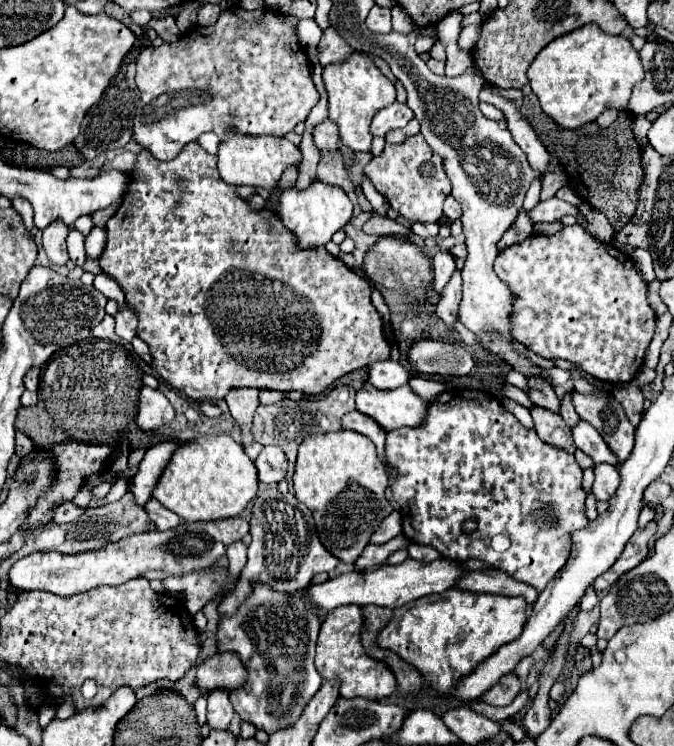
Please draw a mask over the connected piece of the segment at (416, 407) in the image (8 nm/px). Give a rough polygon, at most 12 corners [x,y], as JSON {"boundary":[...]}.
{"boundary":[[369,383],[357,409],[383,431],[419,427],[429,403],[409,385],[379,391]]}

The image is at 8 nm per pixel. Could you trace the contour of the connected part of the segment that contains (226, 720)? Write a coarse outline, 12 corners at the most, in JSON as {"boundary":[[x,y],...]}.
{"boundary":[[227,691],[207,695],[207,725],[227,729],[235,711]]}

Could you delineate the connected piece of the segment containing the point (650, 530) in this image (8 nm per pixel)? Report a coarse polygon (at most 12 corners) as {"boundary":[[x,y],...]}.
{"boundary":[[657,523],[637,529],[621,557],[593,581],[607,589],[623,573],[637,567],[649,553]]}

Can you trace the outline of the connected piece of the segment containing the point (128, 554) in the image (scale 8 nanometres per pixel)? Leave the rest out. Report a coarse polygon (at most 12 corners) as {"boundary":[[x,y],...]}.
{"boundary":[[241,517],[181,521],[101,549],[31,553],[21,591],[75,595],[217,563],[249,533]]}

